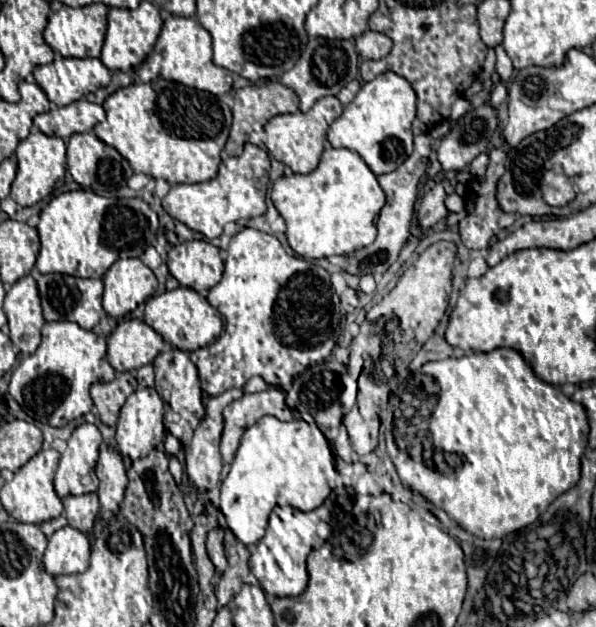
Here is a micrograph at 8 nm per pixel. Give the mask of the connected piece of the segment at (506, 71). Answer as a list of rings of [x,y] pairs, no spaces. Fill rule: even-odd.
[[[499,44],[499,46],[495,48],[495,52],[497,52],[497,74],[499,74],[501,80],[509,82],[511,76],[513,76],[513,66],[511,66],[511,60],[509,60],[509,56],[507,56],[507,52],[505,52],[505,48],[503,48],[503,44]]]

